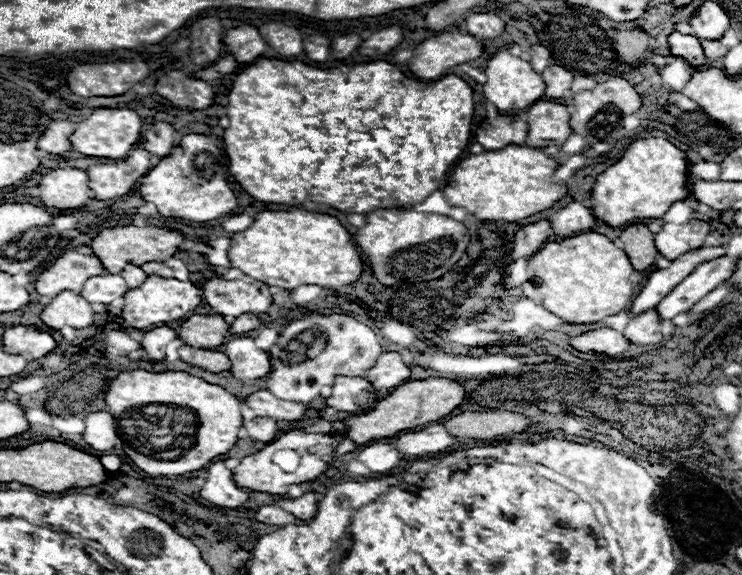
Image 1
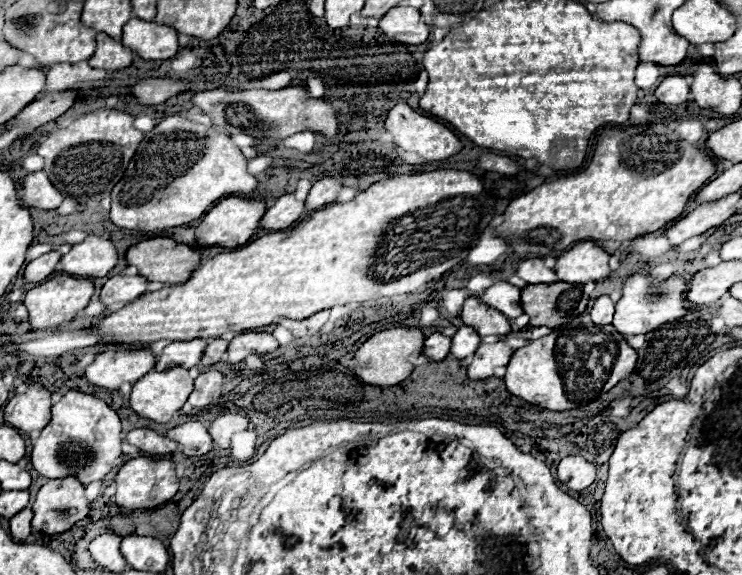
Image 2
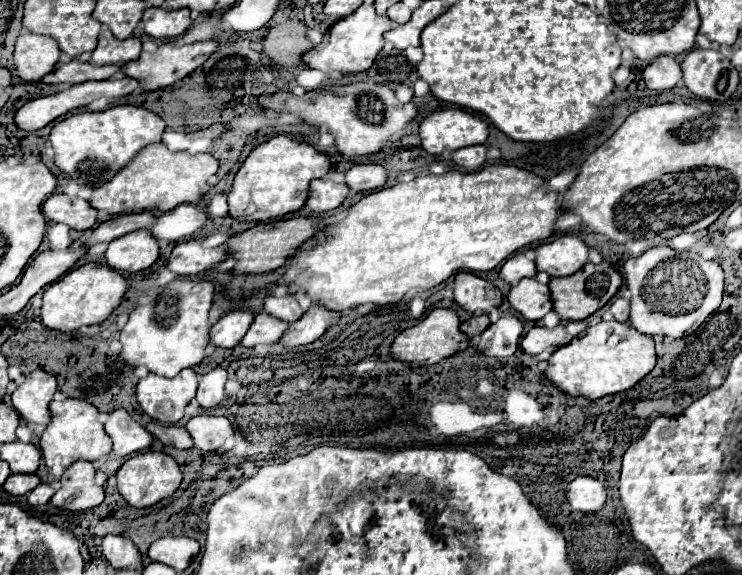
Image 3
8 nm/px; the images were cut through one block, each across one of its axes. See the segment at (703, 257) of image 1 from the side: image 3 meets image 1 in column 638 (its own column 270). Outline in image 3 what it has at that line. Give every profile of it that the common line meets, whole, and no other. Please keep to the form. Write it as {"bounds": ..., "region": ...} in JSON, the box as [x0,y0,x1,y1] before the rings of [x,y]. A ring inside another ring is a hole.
{"bounds":[264,294,304,322],"region":[[[268,294],[264,298],[264,312],[286,322],[296,322],[304,314],[292,294],[282,294],[282,296]]]}

